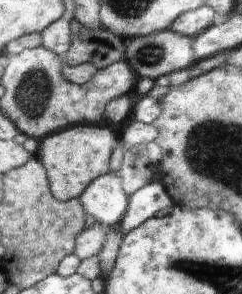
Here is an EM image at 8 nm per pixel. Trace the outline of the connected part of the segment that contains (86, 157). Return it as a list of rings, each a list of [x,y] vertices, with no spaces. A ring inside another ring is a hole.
[[[74,125],[59,132],[45,136],[40,141],[37,159],[45,165],[51,192],[62,202],[79,198],[84,189],[100,176],[109,171],[109,155],[113,147],[113,133],[107,127],[95,125]]]

